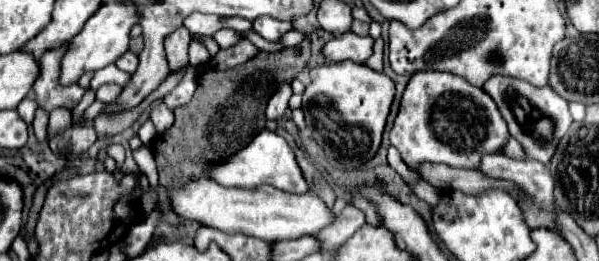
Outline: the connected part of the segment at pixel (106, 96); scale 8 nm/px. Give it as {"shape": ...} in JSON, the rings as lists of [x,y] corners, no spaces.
{"shape":[[[101,85],[97,89],[97,101],[103,101],[103,103],[115,103],[119,95],[121,95],[119,85]]]}

